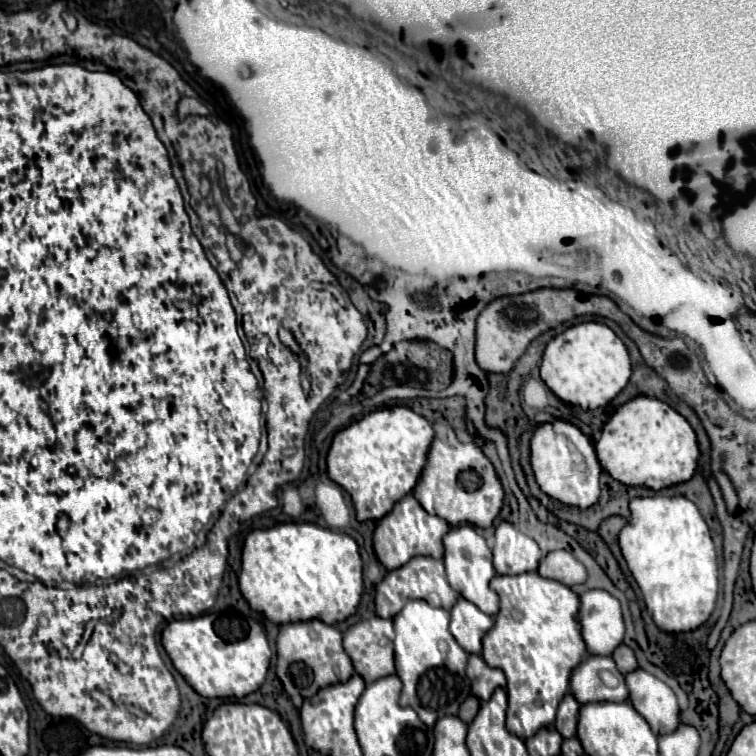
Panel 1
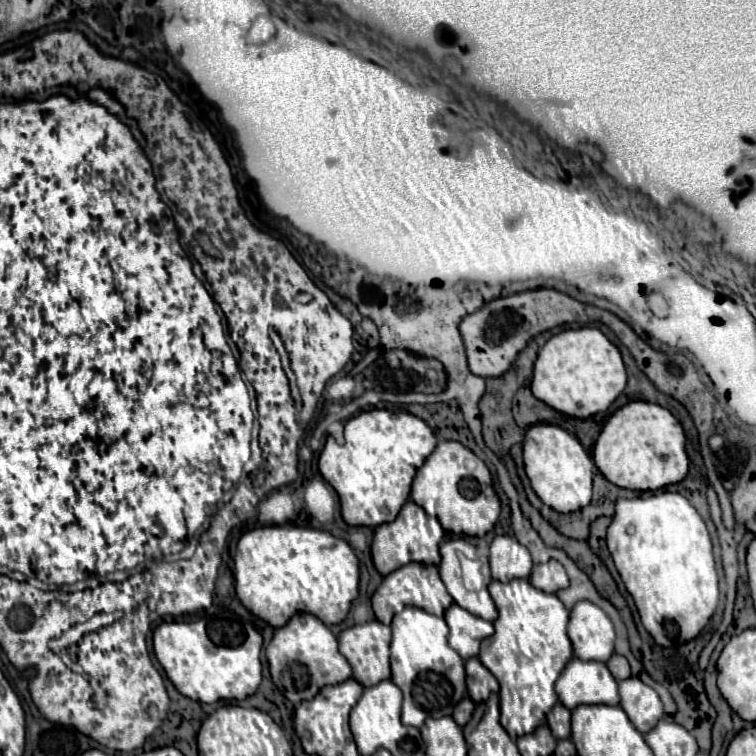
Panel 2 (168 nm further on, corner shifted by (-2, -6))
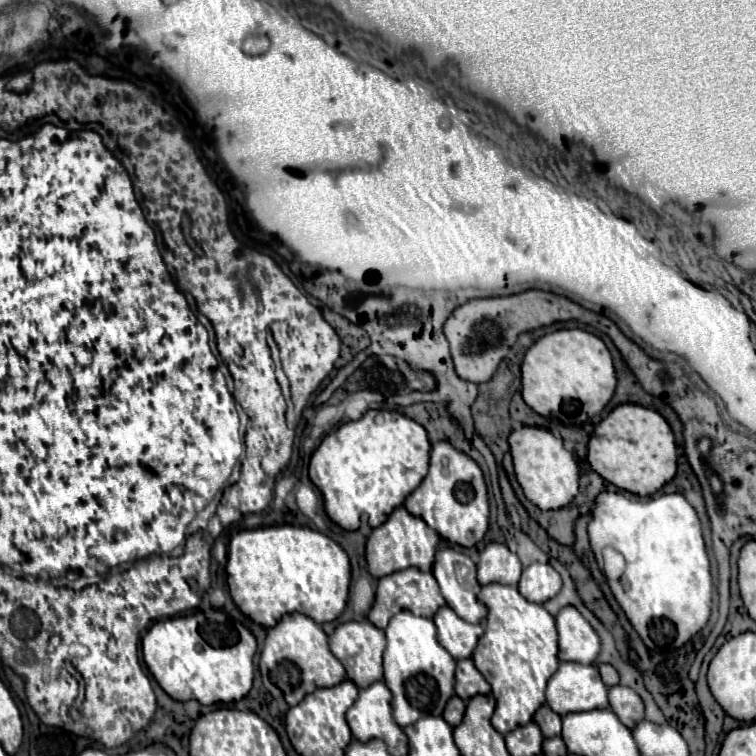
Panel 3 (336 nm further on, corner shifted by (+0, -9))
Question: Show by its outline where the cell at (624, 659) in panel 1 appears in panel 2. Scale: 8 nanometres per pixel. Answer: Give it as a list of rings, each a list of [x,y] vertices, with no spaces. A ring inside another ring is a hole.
[[[620,654],[610,656],[610,660],[606,662],[606,666],[608,666],[610,674],[612,674],[616,680],[626,680],[626,678],[630,678],[630,666],[628,666],[628,660],[626,660],[624,656],[620,656]]]

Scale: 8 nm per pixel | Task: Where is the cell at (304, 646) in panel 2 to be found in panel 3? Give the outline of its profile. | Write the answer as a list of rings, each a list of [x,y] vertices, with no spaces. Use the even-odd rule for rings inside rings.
[[[300,613],[284,615],[278,625],[268,631],[264,649],[260,653],[260,671],[262,677],[268,675],[268,679],[284,693],[288,705],[300,703],[300,699],[318,687],[334,687],[346,679],[346,671],[332,655],[322,627]]]

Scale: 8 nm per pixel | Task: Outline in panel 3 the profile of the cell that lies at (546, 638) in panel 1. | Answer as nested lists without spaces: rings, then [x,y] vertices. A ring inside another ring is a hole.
[[[490,583],[482,587],[478,597],[488,607],[488,617],[486,631],[474,649],[472,661],[484,679],[488,679],[496,697],[492,725],[498,733],[506,735],[516,727],[528,725],[532,715],[546,703],[546,683],[560,665],[556,621],[544,605],[530,603],[516,587]]]

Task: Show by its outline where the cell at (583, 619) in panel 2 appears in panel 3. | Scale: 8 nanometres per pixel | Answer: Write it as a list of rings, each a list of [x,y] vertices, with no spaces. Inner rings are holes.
[[[564,607],[556,615],[556,627],[560,661],[596,661],[600,653],[600,637],[594,627],[580,615],[580,611],[576,611],[576,607]]]

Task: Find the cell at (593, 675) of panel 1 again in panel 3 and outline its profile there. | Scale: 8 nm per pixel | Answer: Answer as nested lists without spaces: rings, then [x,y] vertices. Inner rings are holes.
[[[560,663],[546,687],[546,703],[558,715],[572,711],[608,709],[608,687],[600,679],[596,665]]]

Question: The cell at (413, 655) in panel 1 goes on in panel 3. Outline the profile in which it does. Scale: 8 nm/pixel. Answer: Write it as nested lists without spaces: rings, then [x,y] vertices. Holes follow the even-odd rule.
[[[400,611],[386,627],[386,641],[384,681],[392,691],[394,721],[400,727],[408,727],[424,715],[442,715],[448,699],[454,695],[456,659],[438,643],[434,621]]]

